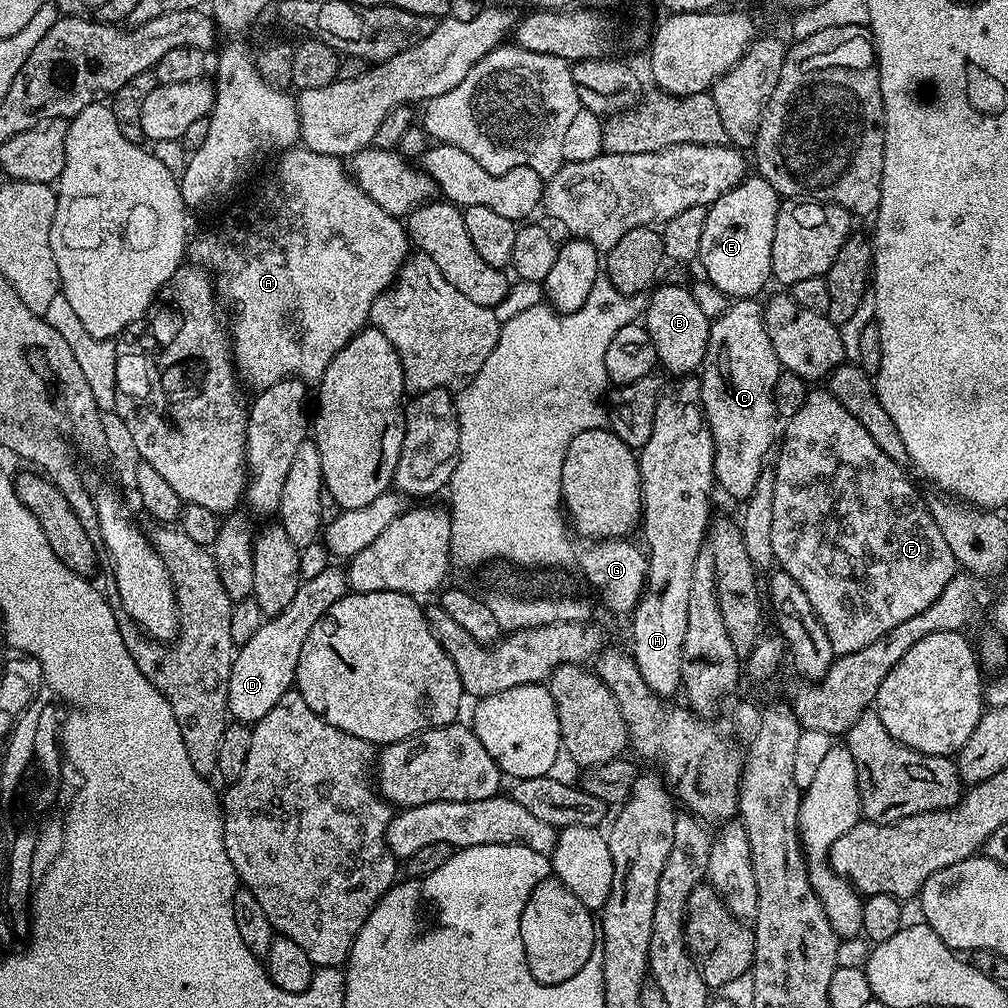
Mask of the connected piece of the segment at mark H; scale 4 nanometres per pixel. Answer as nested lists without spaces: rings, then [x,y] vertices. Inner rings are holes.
[[[695,375],[685,376],[675,381],[676,385],[669,387],[663,393],[658,402],[658,406],[654,410],[654,430],[650,430],[650,442],[646,442],[646,446],[639,449],[638,459],[640,461],[640,506],[642,509],[642,532],[644,528],[644,540],[648,543],[646,547],[646,555],[648,558],[648,578],[644,582],[644,592],[640,595],[639,602],[636,603],[636,608],[630,614],[632,620],[632,648],[630,647],[630,655],[635,660],[638,670],[642,674],[642,682],[646,682],[649,690],[661,698],[672,698],[677,691],[682,688],[680,675],[682,674],[682,662],[684,661],[684,643],[686,642],[686,622],[688,621],[688,613],[690,607],[690,582],[694,578],[694,562],[698,558],[698,554],[702,551],[706,544],[706,537],[710,527],[710,515],[708,510],[712,506],[712,496],[708,491],[714,488],[716,484],[716,475],[714,474],[714,442],[712,435],[708,429],[708,424],[704,420],[704,410],[700,407],[700,381]]]

